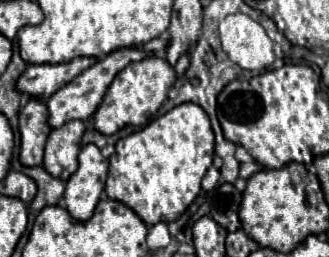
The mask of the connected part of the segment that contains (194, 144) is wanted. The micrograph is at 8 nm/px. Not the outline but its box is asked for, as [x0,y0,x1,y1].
[105,104,215,226]

